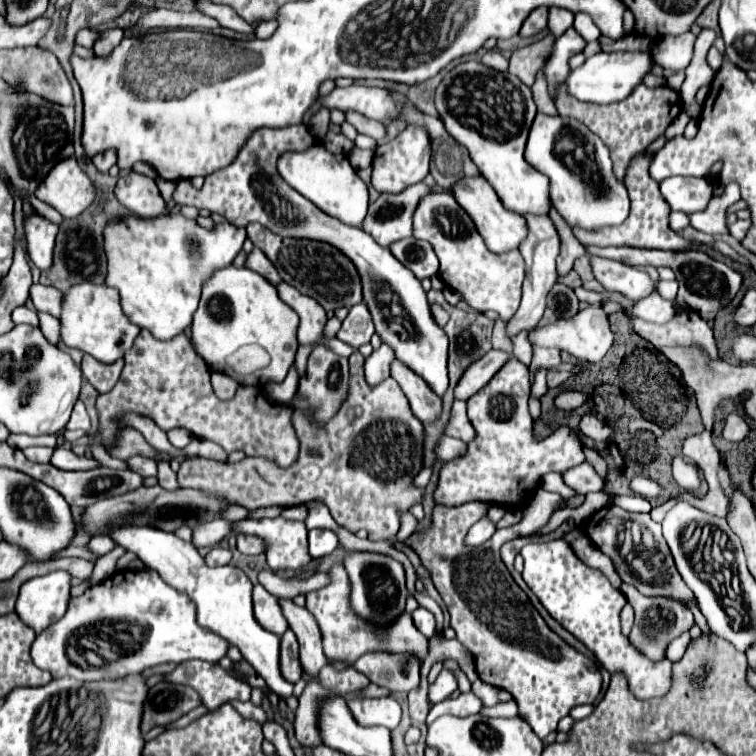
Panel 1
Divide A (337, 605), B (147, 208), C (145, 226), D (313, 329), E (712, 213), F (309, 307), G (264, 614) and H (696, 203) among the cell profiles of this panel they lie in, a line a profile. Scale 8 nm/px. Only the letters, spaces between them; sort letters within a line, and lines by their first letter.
A
B
C
D F
E
G
H

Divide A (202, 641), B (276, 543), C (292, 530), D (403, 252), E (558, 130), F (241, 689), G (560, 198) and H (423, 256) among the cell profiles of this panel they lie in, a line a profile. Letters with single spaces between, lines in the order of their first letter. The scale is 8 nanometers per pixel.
A
B C
D H
E G
F

